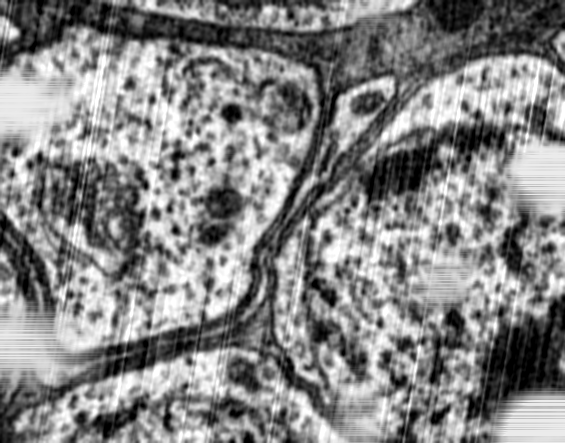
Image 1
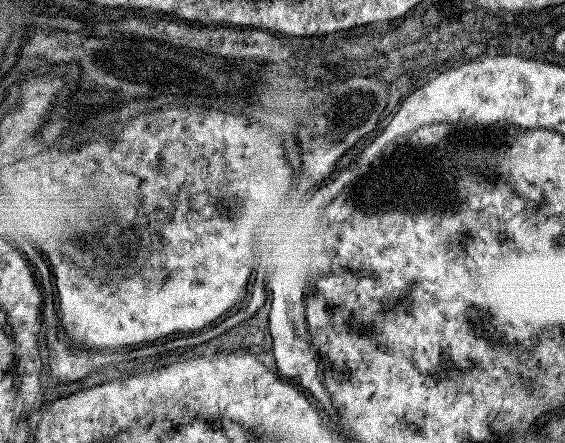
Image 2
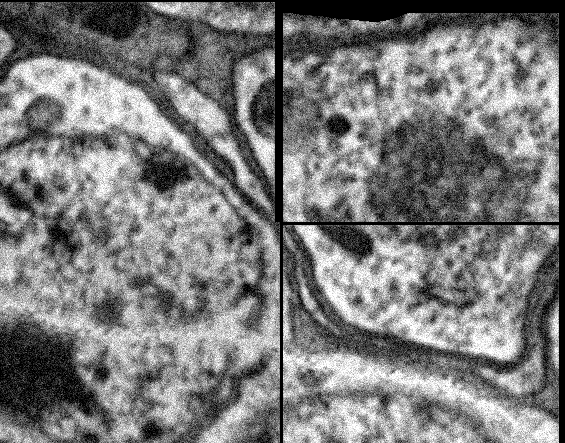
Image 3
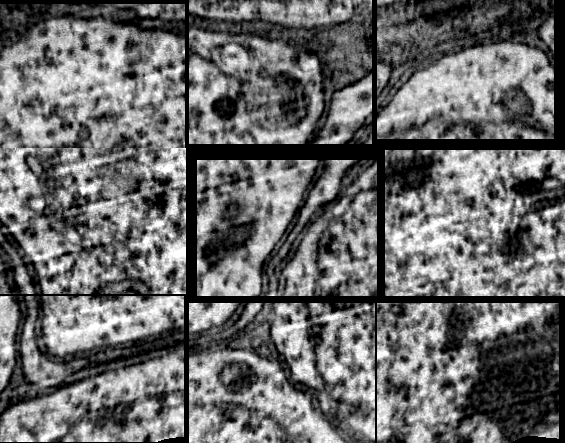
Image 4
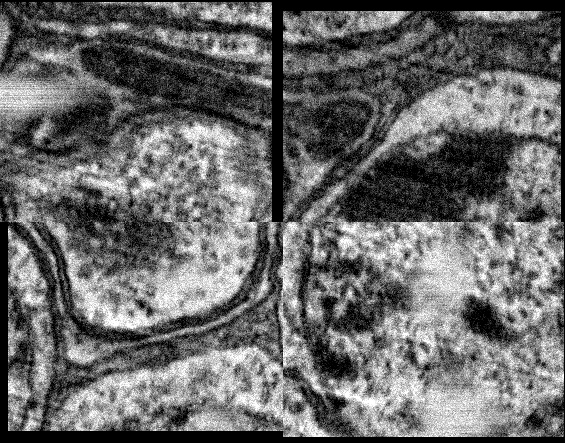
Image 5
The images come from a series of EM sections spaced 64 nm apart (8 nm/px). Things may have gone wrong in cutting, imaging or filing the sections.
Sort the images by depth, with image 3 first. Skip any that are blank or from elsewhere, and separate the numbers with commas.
3, 4, 1, 2, 5

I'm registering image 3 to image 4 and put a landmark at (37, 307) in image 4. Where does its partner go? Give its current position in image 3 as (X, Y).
(524, 314)

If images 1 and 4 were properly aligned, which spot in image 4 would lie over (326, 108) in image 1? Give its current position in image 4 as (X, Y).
(321, 103)

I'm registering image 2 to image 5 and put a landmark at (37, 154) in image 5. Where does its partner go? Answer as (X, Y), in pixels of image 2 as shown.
(48, 152)

